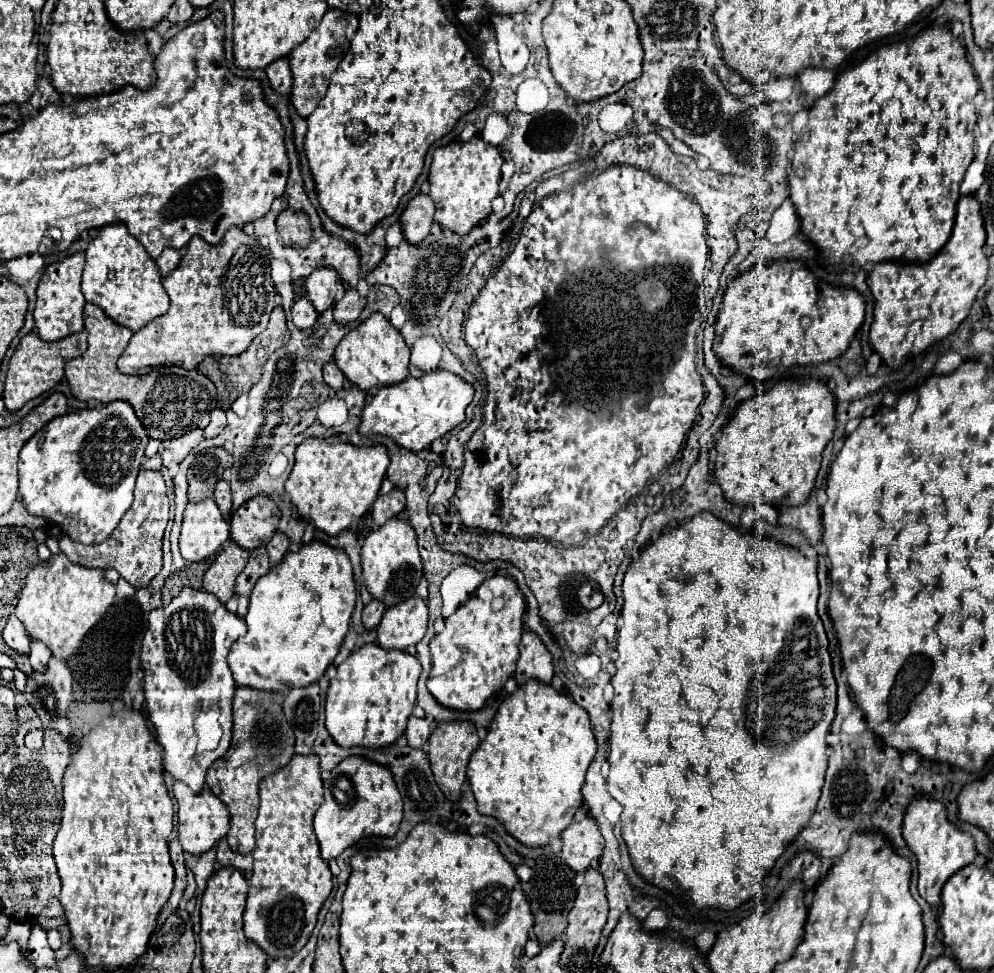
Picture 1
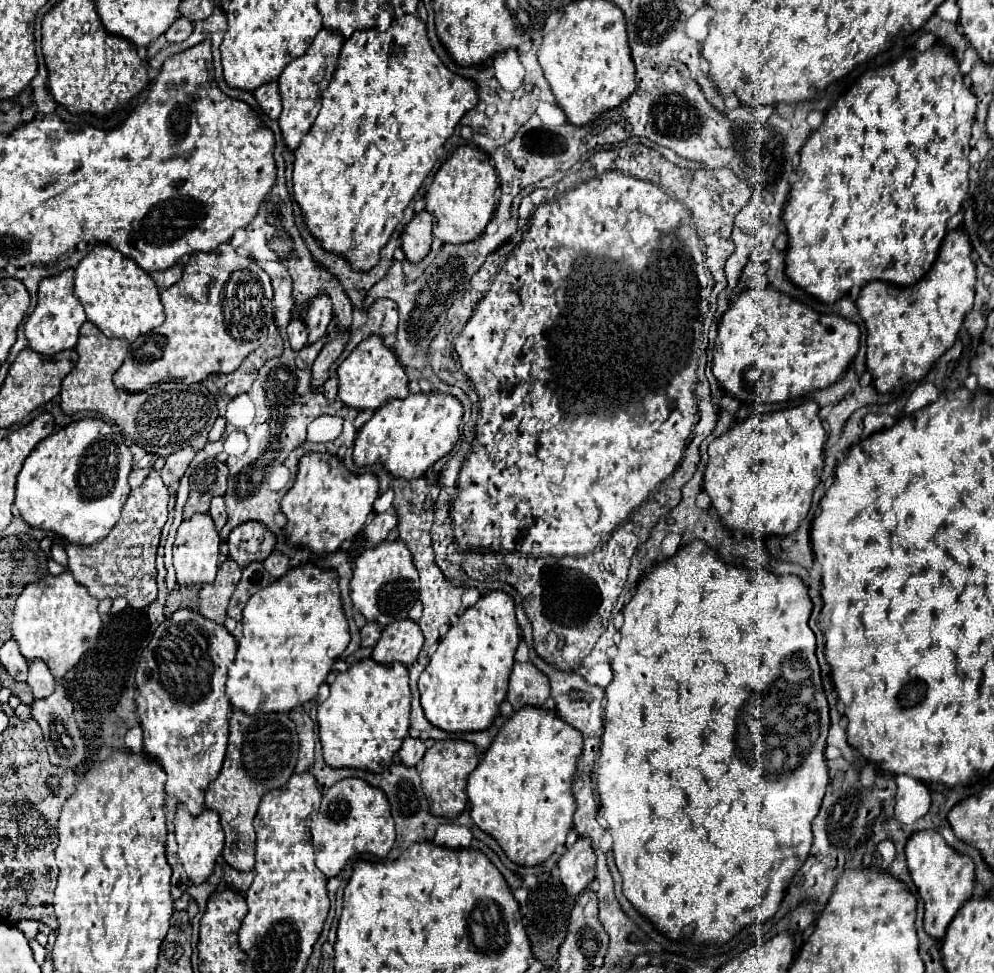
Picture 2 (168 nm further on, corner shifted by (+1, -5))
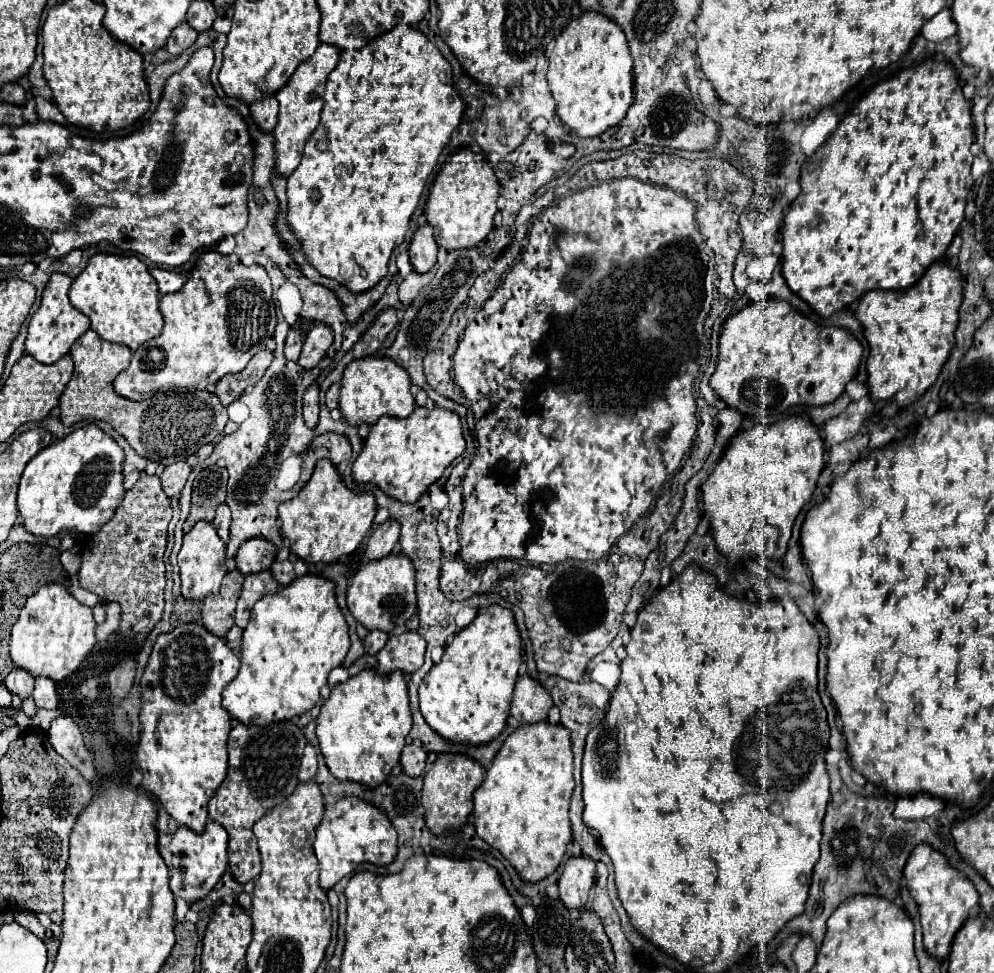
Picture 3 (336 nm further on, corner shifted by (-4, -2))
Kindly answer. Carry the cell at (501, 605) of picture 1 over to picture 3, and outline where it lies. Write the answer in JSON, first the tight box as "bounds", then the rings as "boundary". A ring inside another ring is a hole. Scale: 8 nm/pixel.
{"bounds":[420,604,522,742],"boundary":[[[492,604],[446,646],[444,656],[420,684],[420,712],[424,720],[452,742],[490,742],[504,726],[510,712],[510,698],[522,662],[522,640],[512,610]]]}

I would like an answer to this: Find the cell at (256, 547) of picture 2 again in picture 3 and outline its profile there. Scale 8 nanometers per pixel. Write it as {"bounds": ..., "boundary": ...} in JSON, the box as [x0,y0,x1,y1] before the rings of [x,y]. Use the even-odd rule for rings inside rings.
{"bounds":[236,538,276,574],"boundary":[[[248,538],[236,552],[236,566],[242,574],[268,570],[276,558],[276,546],[266,538]]]}

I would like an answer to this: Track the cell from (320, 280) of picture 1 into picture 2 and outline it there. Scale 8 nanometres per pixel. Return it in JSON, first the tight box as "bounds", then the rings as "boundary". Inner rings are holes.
{"bounds":[305,295,333,345],"boundary":[[[319,295],[319,297],[315,297],[315,301],[309,303],[309,309],[305,315],[305,325],[309,331],[309,343],[307,345],[317,343],[319,339],[325,337],[331,317],[333,317],[333,309],[331,309],[329,297]]]}

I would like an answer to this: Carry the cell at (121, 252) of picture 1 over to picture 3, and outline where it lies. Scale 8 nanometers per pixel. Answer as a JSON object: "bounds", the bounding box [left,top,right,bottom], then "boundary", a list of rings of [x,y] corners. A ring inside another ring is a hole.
{"bounds":[70,254,162,350],"boundary":[[[94,254],[88,266],[78,274],[74,284],[70,286],[70,302],[76,310],[90,318],[90,328],[98,332],[102,340],[126,344],[136,350],[140,344],[152,340],[162,330],[162,314],[158,308],[158,284],[152,278],[150,270],[136,256],[120,256],[120,254]]]}

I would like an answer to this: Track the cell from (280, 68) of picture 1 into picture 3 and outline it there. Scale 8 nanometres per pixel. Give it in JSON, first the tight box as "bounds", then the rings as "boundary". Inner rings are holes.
{"bounds":[250,96,278,130],"boundary":[[[266,96],[262,100],[256,100],[250,104],[254,120],[264,128],[264,130],[274,130],[278,122],[278,100],[274,96]]]}

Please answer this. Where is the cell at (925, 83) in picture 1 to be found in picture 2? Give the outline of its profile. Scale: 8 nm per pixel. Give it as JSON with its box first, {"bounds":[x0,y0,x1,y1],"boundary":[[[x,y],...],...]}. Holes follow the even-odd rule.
{"bounds":[783,43,977,305],"boundary":[[[936,43],[925,53],[908,52],[903,57],[895,60],[891,65],[879,67],[871,73],[865,73],[851,89],[847,95],[839,97],[837,103],[827,111],[825,121],[819,131],[811,133],[807,143],[801,149],[801,165],[797,169],[795,183],[791,185],[791,195],[787,201],[787,207],[783,211],[783,223],[787,227],[787,237],[789,237],[789,247],[787,247],[787,257],[785,257],[785,275],[787,279],[797,285],[799,289],[807,291],[811,297],[825,305],[833,305],[837,299],[845,297],[851,287],[863,287],[869,281],[887,281],[891,285],[907,287],[919,281],[933,265],[939,247],[943,243],[943,237],[947,235],[947,223],[949,219],[961,209],[961,203],[967,195],[969,187],[969,139],[971,139],[971,125],[975,117],[975,105],[977,97],[973,95],[971,89],[963,85],[963,75],[959,73],[959,65],[955,65],[955,59],[950,51],[942,44]]]}

